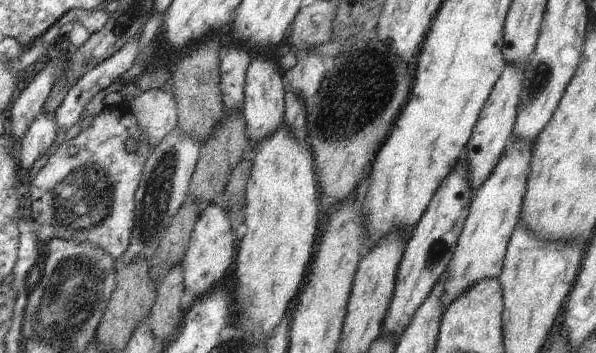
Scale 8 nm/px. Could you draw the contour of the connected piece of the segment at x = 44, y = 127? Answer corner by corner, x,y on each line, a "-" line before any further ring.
41,111
35,122
28,128
26,135
18,142
16,158
19,168
28,171
43,155
47,154
57,137
58,126
54,113

